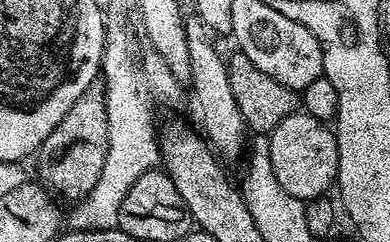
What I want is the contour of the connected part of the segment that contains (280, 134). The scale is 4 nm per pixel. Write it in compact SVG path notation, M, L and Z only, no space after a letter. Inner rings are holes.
M297 112L286 116L286 120L282 120L282 124L267 135L267 140L274 176L278 176L278 184L282 184L290 196L301 200L323 198L329 193L328 189L333 189L338 172L338 144L335 129L329 123Z

